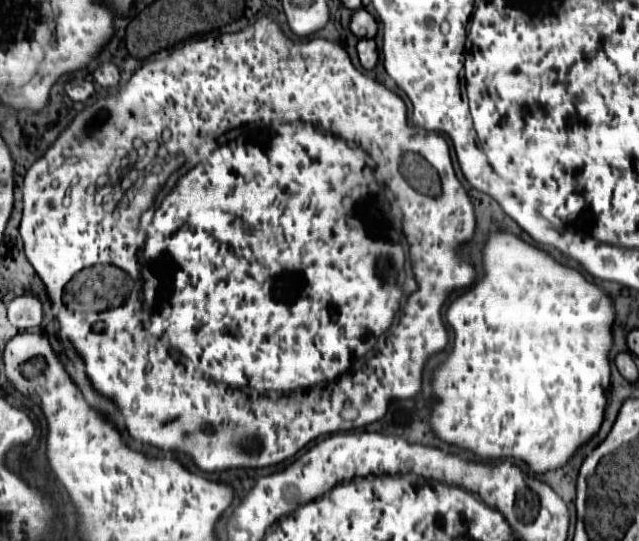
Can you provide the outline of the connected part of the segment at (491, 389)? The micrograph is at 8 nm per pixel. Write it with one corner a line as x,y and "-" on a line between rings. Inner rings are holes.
494,232
488,236
488,242
484,246
484,278
468,288
462,296
458,296
446,310
446,322
454,328
454,352
448,356
448,360
434,372
432,378
432,392
438,398
434,404
434,412
430,418
430,426
446,442
458,444
462,448
472,450
476,456
482,458
514,458
524,460
534,472
544,474
548,470
564,466
570,456
576,452
580,444
584,444
592,434
598,432
604,408
606,408
606,390
610,384
610,362
608,352
612,348
612,322
614,322
614,306
612,300
606,296
604,290
600,290
594,283
589,282
578,270
566,268
558,264
548,252
539,246
524,240
520,236
508,234
508,232

